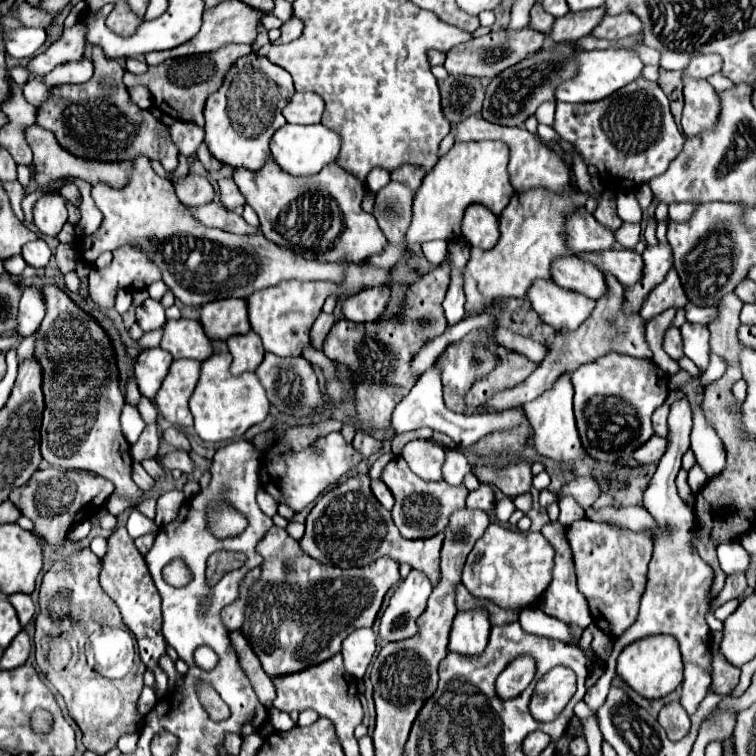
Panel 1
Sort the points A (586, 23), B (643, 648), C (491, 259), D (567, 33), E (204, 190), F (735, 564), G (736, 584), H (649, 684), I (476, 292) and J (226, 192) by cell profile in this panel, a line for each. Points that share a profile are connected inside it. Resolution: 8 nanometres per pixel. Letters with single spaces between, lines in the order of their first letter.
A D
B H
C I
E
F
G
J

